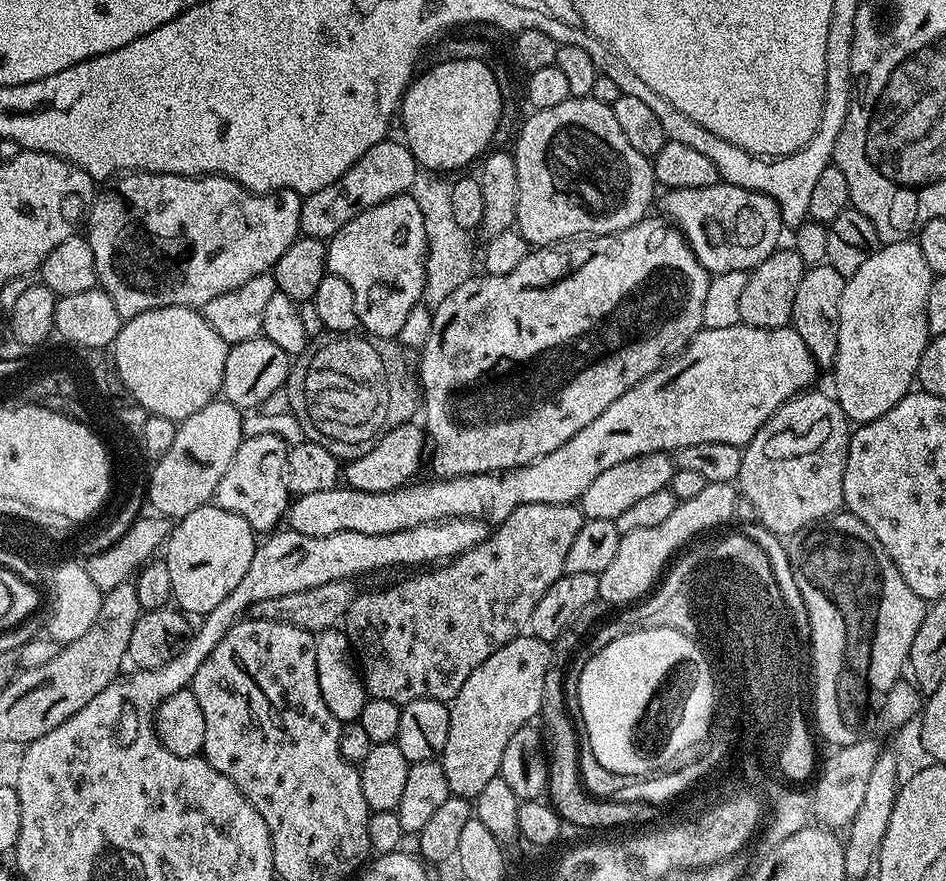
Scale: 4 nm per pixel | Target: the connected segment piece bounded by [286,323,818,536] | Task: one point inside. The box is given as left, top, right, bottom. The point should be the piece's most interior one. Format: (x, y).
(727, 383)

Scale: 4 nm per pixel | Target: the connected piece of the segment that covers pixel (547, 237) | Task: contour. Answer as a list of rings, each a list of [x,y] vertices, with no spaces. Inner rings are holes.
[[[578,96],[561,102],[558,106],[535,109],[531,115],[532,117],[525,124],[523,121],[519,125],[518,135],[514,141],[514,155],[518,166],[518,206],[516,207],[515,227],[529,245],[559,244],[561,240],[581,238],[580,236],[588,236],[587,238],[610,236],[614,232],[621,232],[634,226],[639,220],[643,220],[645,216],[649,215],[651,208],[648,207],[652,204],[652,195],[658,192],[652,160],[638,154],[638,150],[634,150],[634,146],[630,146],[626,134],[622,134],[622,129],[618,127],[618,121],[614,119],[614,110],[611,104],[603,104],[592,99],[591,96]]]

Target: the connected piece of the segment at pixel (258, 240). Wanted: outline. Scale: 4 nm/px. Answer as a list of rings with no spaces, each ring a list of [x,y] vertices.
[[[133,172],[113,179],[111,183],[95,193],[92,207],[86,217],[86,238],[90,242],[90,250],[94,250],[94,266],[99,287],[104,289],[110,298],[114,298],[114,306],[118,306],[118,314],[122,318],[146,314],[146,310],[158,310],[162,306],[186,306],[197,310],[203,309],[206,302],[218,298],[218,294],[227,294],[229,290],[238,290],[242,282],[250,282],[250,278],[258,278],[271,273],[275,269],[278,258],[290,250],[290,246],[301,235],[300,215],[302,214],[302,197],[299,192],[280,188],[276,192],[251,192],[228,176],[179,176],[178,174],[162,174],[161,172]]]

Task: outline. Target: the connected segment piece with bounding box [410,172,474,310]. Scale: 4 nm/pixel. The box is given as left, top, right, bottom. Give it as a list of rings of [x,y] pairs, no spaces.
[[[429,172],[417,173],[410,189],[411,196],[422,212],[428,246],[421,301],[433,310],[474,274],[474,252],[468,238],[470,234],[467,229],[458,226],[454,219],[451,211],[451,189],[451,183],[445,177]]]

